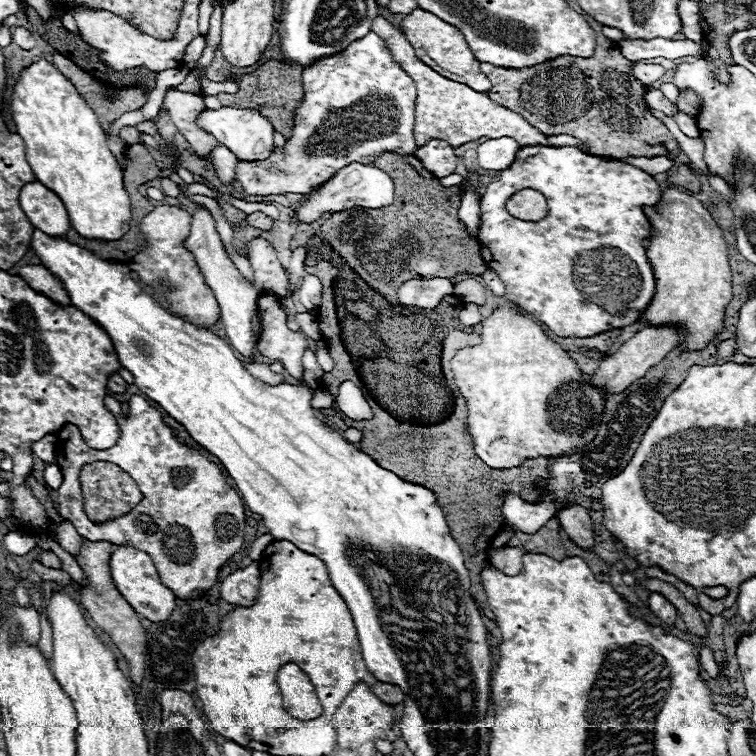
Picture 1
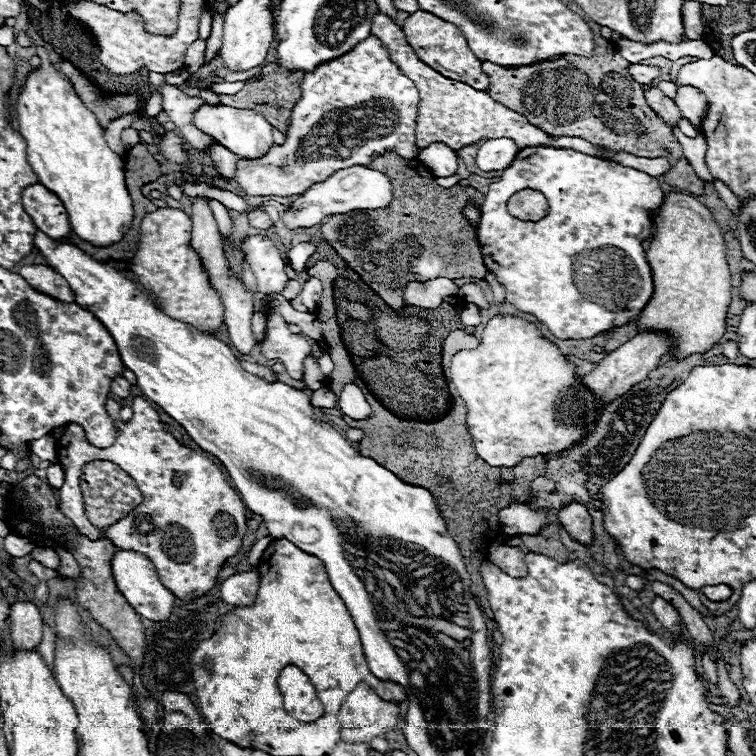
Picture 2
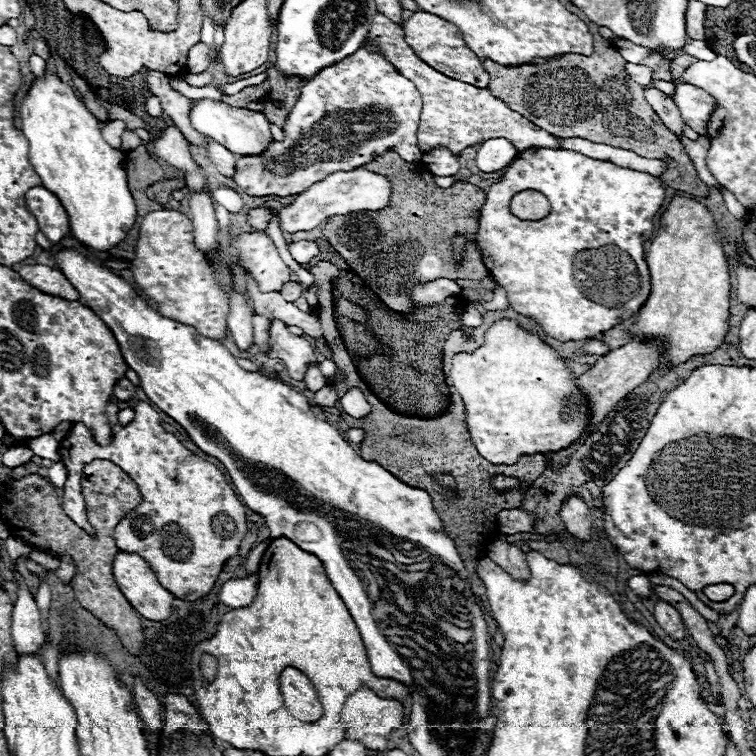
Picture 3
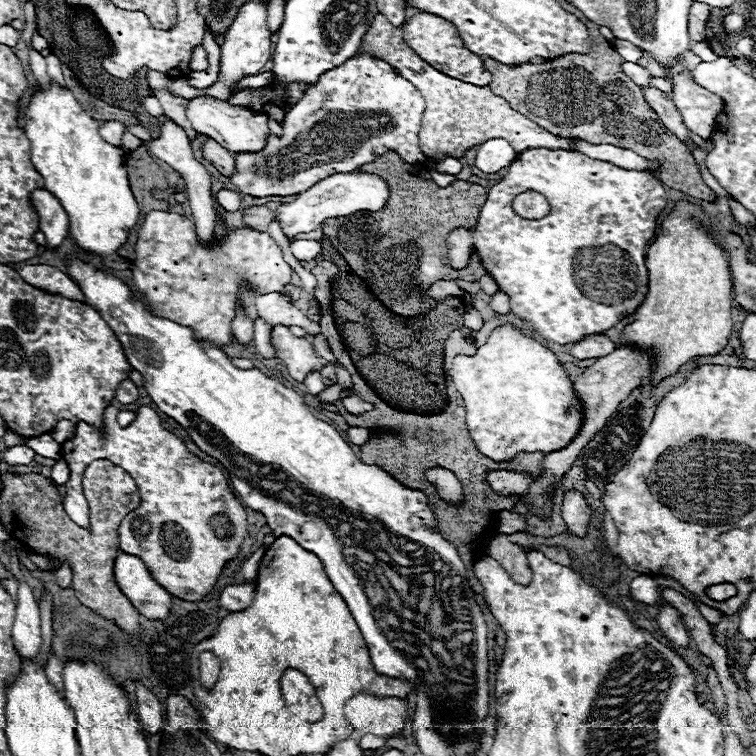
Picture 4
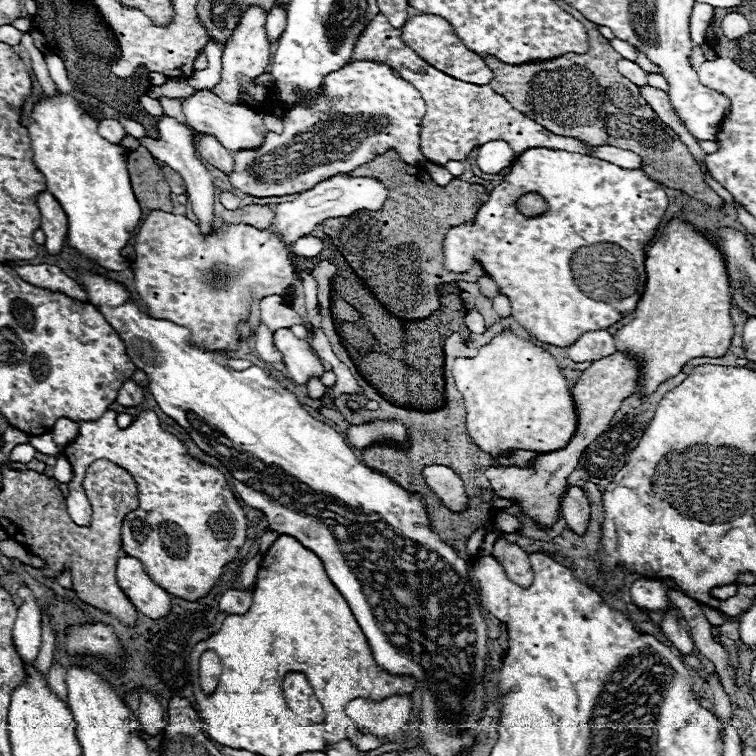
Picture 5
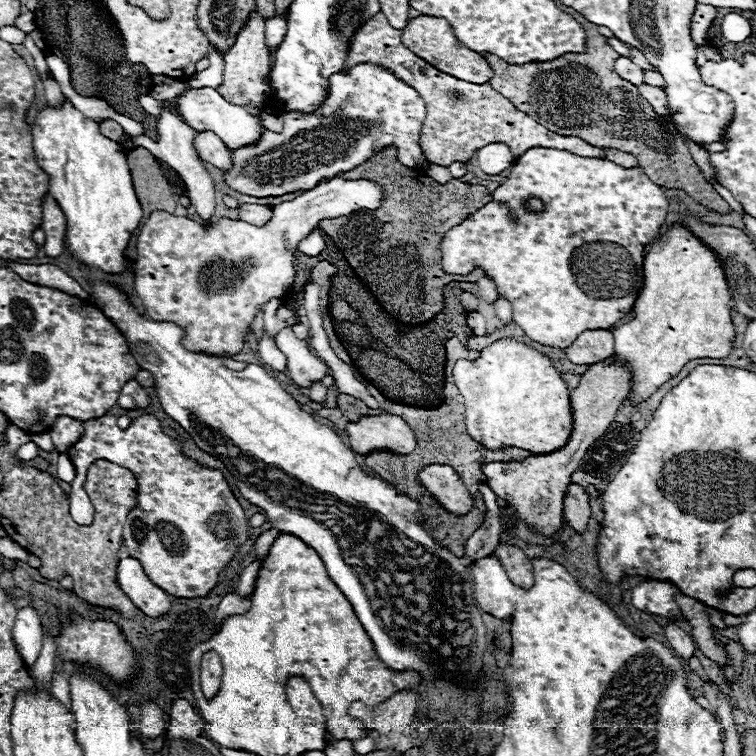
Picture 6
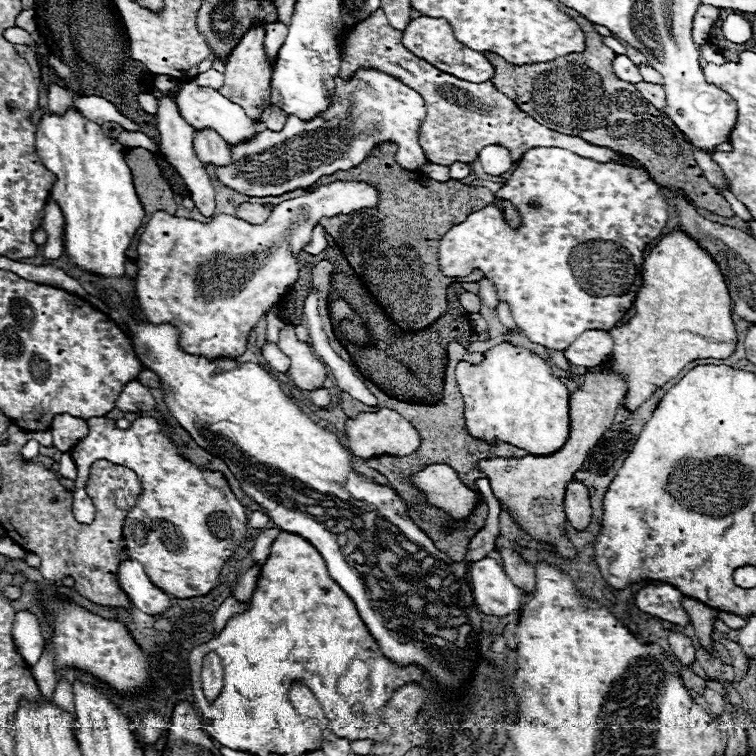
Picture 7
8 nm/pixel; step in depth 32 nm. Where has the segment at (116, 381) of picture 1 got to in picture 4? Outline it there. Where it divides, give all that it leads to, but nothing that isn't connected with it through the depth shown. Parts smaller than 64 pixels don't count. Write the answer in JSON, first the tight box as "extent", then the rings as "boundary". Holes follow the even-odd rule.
{"extent":[116,380,140,404],"boundary":[[[124,380],[116,390],[116,400],[120,404],[136,404],[138,398],[140,398],[140,390],[132,380]]]}

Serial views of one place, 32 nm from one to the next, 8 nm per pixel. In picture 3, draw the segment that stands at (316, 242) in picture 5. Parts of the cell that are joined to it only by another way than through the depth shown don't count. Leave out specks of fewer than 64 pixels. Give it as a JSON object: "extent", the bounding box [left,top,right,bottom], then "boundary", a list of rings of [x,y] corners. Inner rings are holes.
{"extent":[290,240,320,264],"boundary":[[[300,240],[300,242],[292,242],[290,244],[290,254],[298,264],[306,264],[310,262],[316,254],[320,252],[316,242],[308,242],[308,240]]]}

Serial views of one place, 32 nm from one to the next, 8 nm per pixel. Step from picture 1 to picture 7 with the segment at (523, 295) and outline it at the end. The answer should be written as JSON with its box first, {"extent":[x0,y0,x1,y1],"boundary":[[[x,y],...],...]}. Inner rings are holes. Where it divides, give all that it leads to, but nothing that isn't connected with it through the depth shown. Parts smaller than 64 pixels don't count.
{"extent":[438,148,668,350],"boundary":[[[532,148],[524,154],[524,158],[520,160],[516,172],[512,174],[512,178],[494,194],[496,198],[502,198],[502,200],[510,200],[520,212],[522,212],[522,228],[518,230],[512,230],[502,212],[496,208],[496,206],[486,206],[474,214],[470,214],[462,224],[456,224],[454,228],[450,228],[444,238],[440,240],[440,248],[438,248],[438,262],[440,262],[440,270],[444,276],[448,278],[454,278],[454,276],[468,276],[474,268],[480,268],[484,272],[484,278],[488,278],[494,288],[496,288],[496,294],[498,294],[498,300],[500,302],[506,302],[510,306],[510,312],[512,312],[512,318],[514,322],[524,330],[524,334],[530,338],[530,342],[534,344],[542,344],[546,348],[556,348],[556,350],[564,350],[568,348],[582,332],[586,330],[610,330],[616,326],[616,322],[620,318],[624,318],[624,314],[630,310],[634,298],[636,298],[636,292],[640,290],[640,284],[642,284],[642,262],[644,262],[644,250],[650,242],[654,242],[660,234],[662,234],[662,228],[666,226],[666,220],[668,220],[668,204],[666,204],[666,198],[662,196],[662,190],[658,184],[654,184],[644,170],[636,170],[636,168],[628,168],[628,166],[620,166],[620,164],[602,164],[602,162],[596,162],[596,160],[590,160],[590,158],[582,158],[570,150],[562,150],[562,148]],[[572,252],[576,252],[574,256],[574,272],[572,272],[572,266],[570,266],[570,256]]]}

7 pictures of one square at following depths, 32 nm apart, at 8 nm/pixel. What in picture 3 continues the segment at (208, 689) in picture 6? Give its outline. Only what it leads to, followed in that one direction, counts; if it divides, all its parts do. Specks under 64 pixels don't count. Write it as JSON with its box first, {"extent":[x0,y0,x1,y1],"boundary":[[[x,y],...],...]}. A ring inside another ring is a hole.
{"extent":[200,654,218,682],"boundary":[[[204,654],[202,660],[200,660],[200,670],[202,670],[202,676],[204,676],[208,682],[212,682],[212,680],[216,678],[216,670],[218,670],[216,658],[210,656],[210,654]]]}

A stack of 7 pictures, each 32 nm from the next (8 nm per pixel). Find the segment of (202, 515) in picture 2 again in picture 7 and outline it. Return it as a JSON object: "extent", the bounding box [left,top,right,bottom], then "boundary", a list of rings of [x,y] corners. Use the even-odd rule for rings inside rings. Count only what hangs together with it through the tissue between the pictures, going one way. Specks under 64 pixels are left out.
{"extent":[70,416,246,598],"boundary":[[[144,416],[132,422],[128,430],[120,430],[112,424],[112,420],[106,418],[92,418],[88,420],[88,436],[76,444],[70,454],[72,460],[78,466],[78,478],[74,486],[74,504],[72,512],[80,523],[90,524],[95,516],[95,507],[91,498],[85,491],[86,478],[90,474],[90,466],[96,460],[110,460],[114,464],[132,468],[142,478],[142,494],[138,496],[134,508],[126,516],[124,524],[124,548],[126,554],[132,560],[138,560],[144,568],[146,576],[158,586],[164,588],[164,592],[176,596],[176,598],[194,598],[208,594],[218,584],[218,574],[224,566],[224,562],[236,552],[236,548],[246,538],[246,510],[240,504],[240,500],[230,490],[226,478],[222,472],[208,472],[198,470],[192,462],[180,456],[174,442],[162,432],[156,418]]]}

